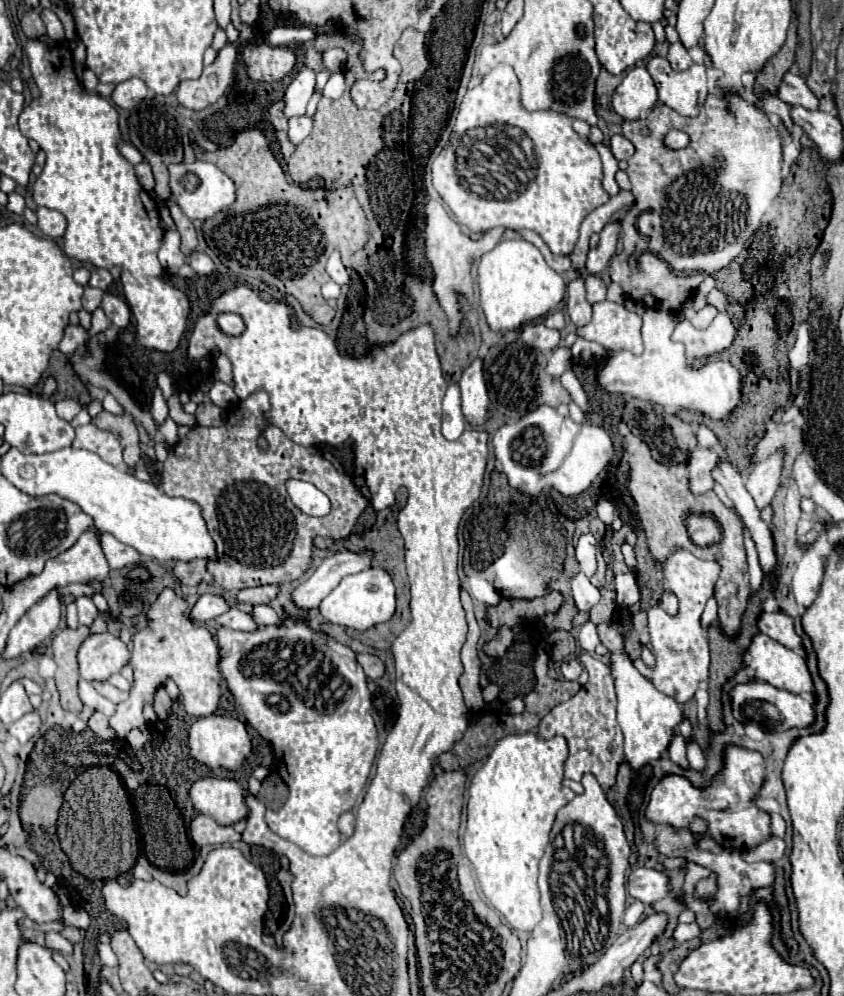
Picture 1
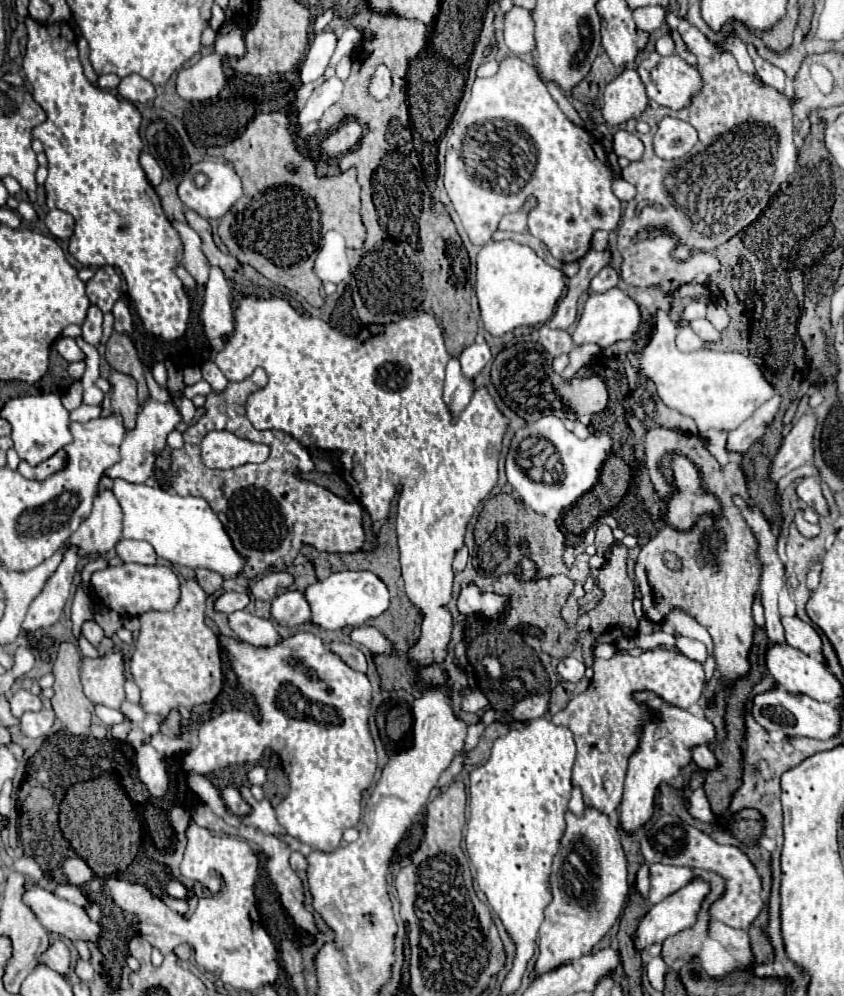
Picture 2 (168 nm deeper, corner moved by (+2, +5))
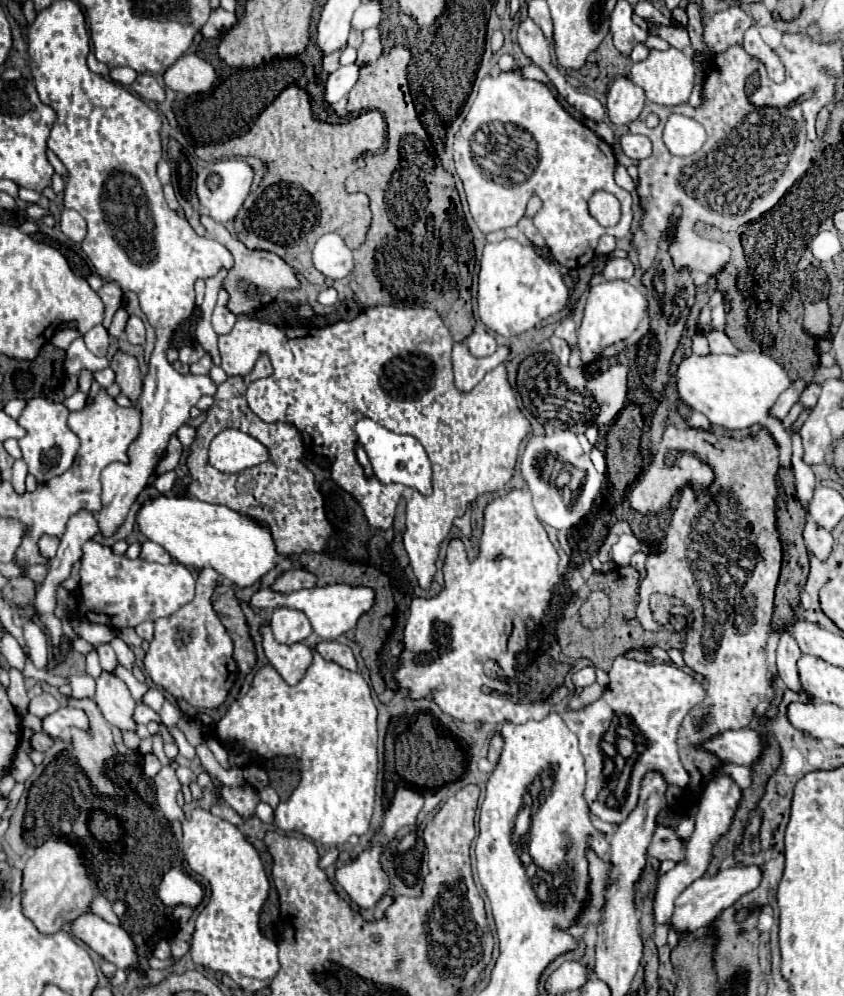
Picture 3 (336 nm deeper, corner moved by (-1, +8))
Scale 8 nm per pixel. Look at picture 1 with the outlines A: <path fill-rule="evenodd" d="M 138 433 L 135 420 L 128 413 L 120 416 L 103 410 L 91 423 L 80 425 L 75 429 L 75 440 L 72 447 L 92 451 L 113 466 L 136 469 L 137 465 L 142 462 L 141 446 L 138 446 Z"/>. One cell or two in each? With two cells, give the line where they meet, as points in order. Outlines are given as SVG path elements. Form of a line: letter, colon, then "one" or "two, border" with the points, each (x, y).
A: two, border (92, 421), (96, 426), (109, 431), (117, 439), (122, 450), (122, 463), (124, 465)

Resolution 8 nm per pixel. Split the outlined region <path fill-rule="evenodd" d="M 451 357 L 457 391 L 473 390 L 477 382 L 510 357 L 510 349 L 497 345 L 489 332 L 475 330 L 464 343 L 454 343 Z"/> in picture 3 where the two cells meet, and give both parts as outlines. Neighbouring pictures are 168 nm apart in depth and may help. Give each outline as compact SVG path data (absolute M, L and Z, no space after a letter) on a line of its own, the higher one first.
M475 330L468 338L465 338L465 346L469 349L471 355L477 358L493 355L498 350L495 338L489 332Z
M454 343L453 354L451 357L454 383L457 391L463 393L473 390L477 382L493 370L496 366L502 364L510 357L510 349L504 345L498 345L493 355L477 358L471 355L465 343Z

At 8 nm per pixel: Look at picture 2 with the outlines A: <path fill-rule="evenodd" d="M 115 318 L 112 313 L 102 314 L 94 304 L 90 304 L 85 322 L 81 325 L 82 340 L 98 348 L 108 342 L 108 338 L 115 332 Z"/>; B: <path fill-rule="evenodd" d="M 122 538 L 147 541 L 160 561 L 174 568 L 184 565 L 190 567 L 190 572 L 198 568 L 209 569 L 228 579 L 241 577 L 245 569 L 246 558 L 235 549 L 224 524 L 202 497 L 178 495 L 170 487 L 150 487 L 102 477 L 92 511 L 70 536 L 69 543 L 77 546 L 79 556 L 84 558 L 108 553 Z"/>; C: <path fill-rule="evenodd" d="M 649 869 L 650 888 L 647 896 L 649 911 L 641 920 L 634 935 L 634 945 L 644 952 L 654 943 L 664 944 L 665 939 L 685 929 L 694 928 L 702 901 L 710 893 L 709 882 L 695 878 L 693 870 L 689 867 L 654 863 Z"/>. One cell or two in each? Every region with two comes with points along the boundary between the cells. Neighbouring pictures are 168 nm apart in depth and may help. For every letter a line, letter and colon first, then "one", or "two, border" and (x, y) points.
A: two, border (103, 314), (102, 329), (101, 343)
B: two, border (99, 492), (104, 488), (109, 488), (119, 504), (122, 513), (121, 533), (123, 537)
C: two, border (695, 878), (692, 878), (675, 892), (649, 906)

